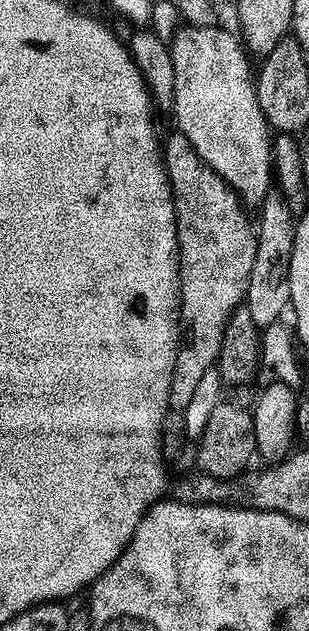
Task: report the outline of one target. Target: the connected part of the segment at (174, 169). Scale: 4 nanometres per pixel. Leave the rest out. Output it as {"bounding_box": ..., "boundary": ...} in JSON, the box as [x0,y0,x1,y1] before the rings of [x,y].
{"bounding_box":[162,131,257,411],"boundary":[[[178,131],[172,132],[171,138],[166,138],[165,144],[162,146],[163,165],[167,169],[169,175],[169,183],[171,184],[171,194],[175,196],[175,230],[177,231],[177,243],[179,244],[179,315],[181,318],[181,340],[179,342],[179,354],[177,355],[177,363],[173,367],[173,383],[169,387],[169,406],[172,410],[184,411],[189,406],[189,399],[193,396],[193,391],[203,378],[205,371],[216,368],[216,361],[221,351],[222,335],[225,331],[226,323],[231,313],[240,306],[247,295],[247,284],[249,283],[249,275],[253,271],[253,259],[257,259],[257,233],[253,228],[253,221],[247,218],[248,210],[245,208],[239,196],[227,186],[225,179],[221,179],[221,175],[217,175],[205,164],[201,159],[201,155],[197,155],[197,151],[189,143],[189,139],[185,139],[185,135]]]}

